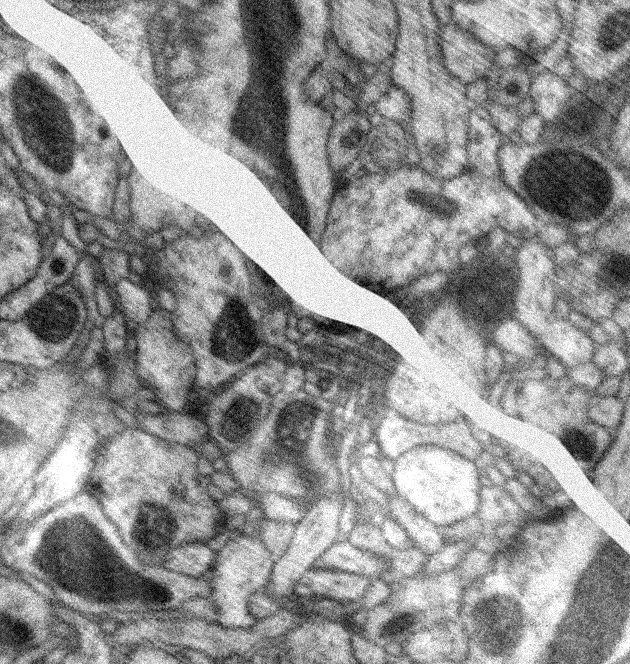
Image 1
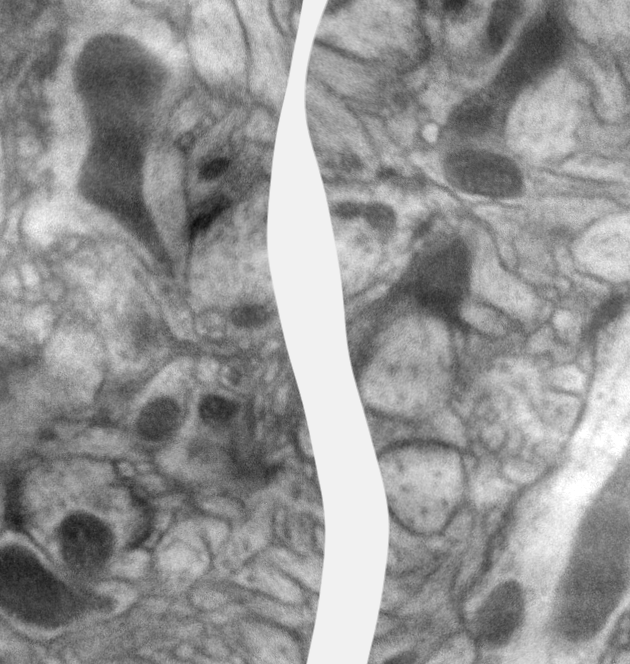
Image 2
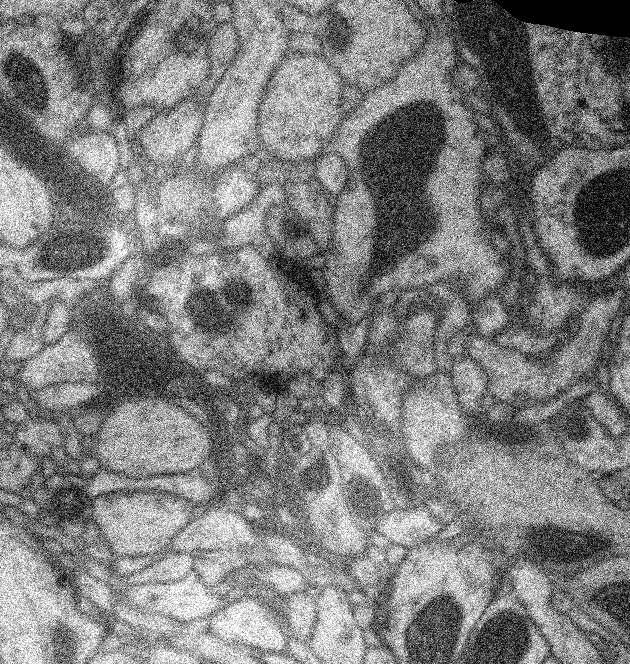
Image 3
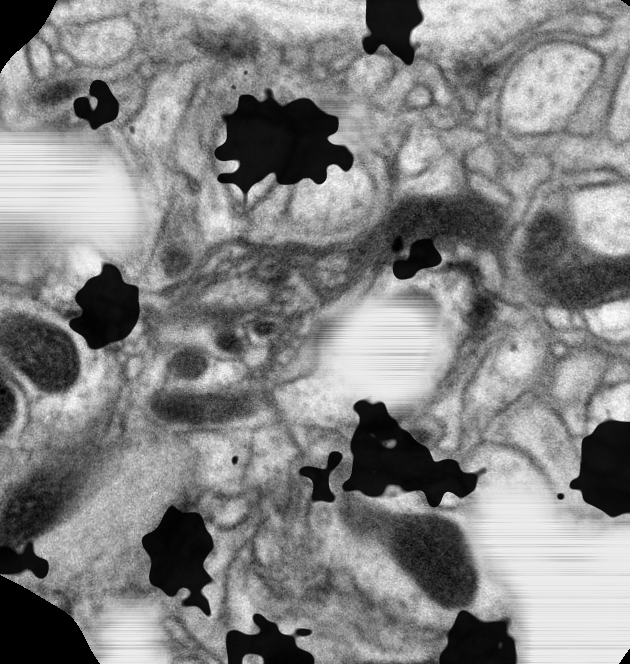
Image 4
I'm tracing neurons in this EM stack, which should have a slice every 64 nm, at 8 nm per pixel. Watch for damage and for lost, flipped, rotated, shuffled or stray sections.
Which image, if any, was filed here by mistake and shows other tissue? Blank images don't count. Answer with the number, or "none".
none

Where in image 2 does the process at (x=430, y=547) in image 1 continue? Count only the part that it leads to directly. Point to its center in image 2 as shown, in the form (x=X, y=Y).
(x=295, y=494)

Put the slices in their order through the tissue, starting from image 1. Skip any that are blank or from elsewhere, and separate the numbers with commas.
1, 2, 3, 4

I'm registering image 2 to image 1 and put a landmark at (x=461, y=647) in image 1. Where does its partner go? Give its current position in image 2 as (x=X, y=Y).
(x=469, y=658)

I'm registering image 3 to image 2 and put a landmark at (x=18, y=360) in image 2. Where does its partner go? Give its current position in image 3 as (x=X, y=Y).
(x=499, y=428)

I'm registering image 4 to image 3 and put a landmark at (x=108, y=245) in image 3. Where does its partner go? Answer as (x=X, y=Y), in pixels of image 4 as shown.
(x=527, y=274)

